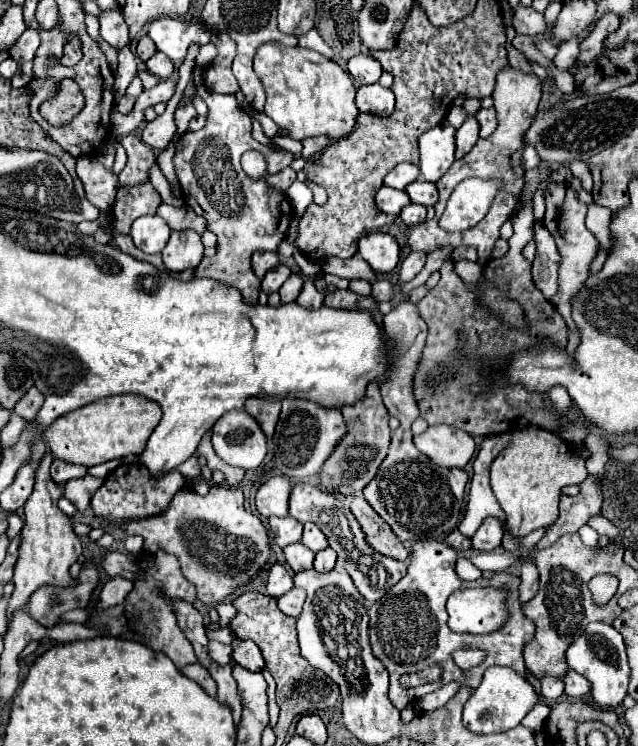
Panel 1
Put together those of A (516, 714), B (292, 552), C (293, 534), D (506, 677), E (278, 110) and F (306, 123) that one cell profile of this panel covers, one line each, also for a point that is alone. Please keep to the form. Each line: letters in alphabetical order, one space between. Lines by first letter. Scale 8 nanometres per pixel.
A D
B
C
E F

